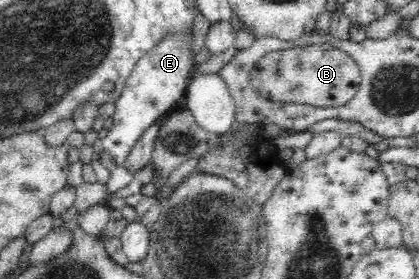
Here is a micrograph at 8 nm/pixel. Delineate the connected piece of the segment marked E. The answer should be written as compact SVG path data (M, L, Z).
M188 30L184 37L169 35L161 39L144 57L141 57L129 79L126 81L123 93L115 100L115 111L112 116L113 125L104 138L97 139L92 147L94 155L90 165L94 168L97 180L105 184L111 176L100 161L101 152L109 152L116 166L124 166L139 137L149 126L162 118L169 110L175 107L175 102L184 96L187 84L190 81L194 68L193 62L193 30Z

